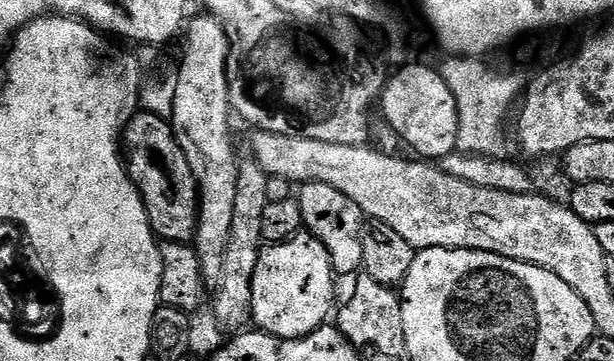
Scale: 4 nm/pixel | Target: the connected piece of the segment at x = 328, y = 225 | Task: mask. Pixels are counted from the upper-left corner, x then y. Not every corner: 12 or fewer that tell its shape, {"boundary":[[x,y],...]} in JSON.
{"boundary":[[323,183],[301,184],[302,226],[335,276],[362,271],[364,216]]}

